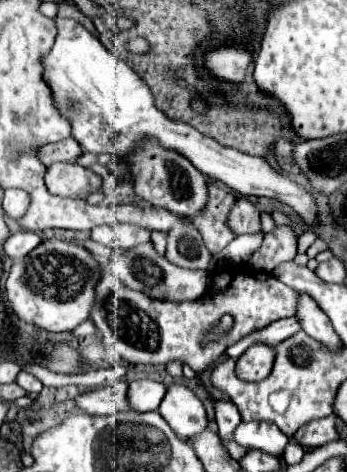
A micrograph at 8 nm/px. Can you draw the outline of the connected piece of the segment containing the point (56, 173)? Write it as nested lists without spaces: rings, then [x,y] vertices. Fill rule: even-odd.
[[[76,162],[54,164],[46,172],[46,186],[50,194],[66,198],[86,198],[88,194],[102,188],[102,178],[90,168],[84,168]]]

